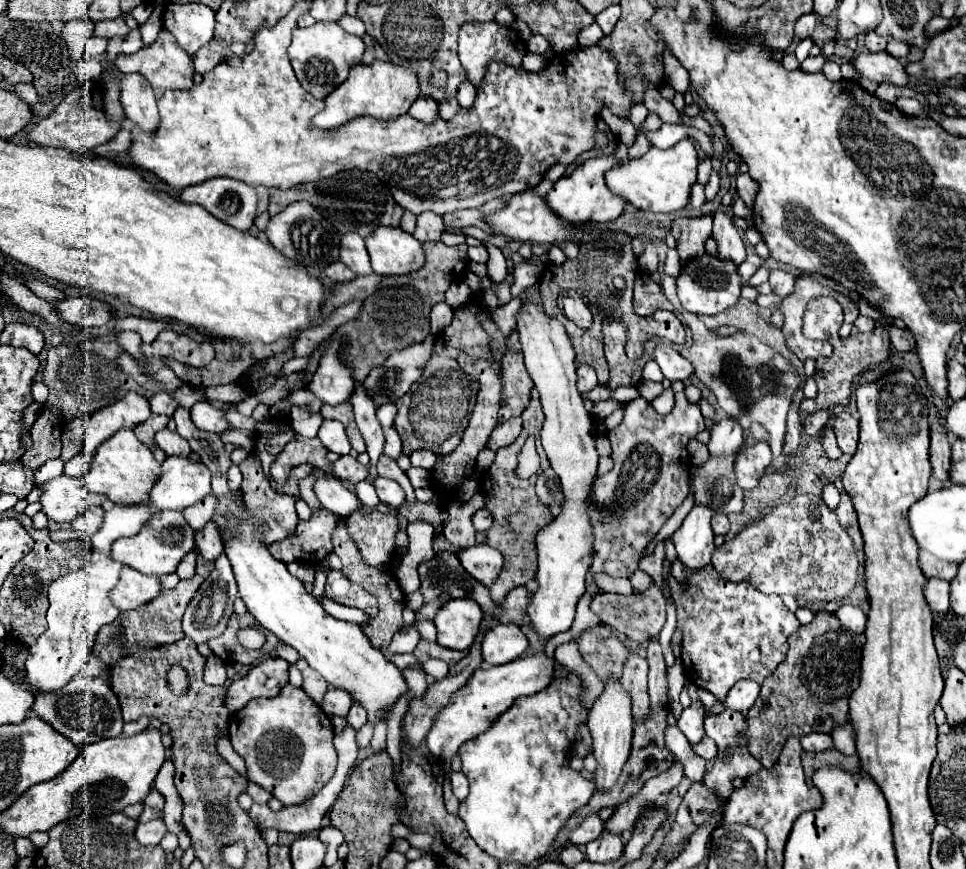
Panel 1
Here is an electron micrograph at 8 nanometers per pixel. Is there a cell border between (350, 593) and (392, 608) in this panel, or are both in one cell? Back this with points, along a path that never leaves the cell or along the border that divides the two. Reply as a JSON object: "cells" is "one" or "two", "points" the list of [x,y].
{"cells":"two","points":[[342,572],[350,582],[361,586],[365,591],[368,591],[368,594],[376,598],[378,605],[377,616],[367,617]]}

